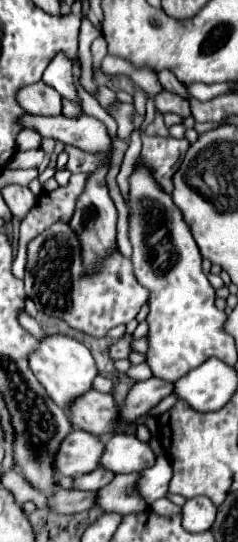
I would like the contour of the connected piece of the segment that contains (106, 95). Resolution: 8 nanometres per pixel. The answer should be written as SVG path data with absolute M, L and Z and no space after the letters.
M105 86L98 87L94 96L100 105L106 110L108 110L109 106L112 105L113 102L118 101L116 93Z

